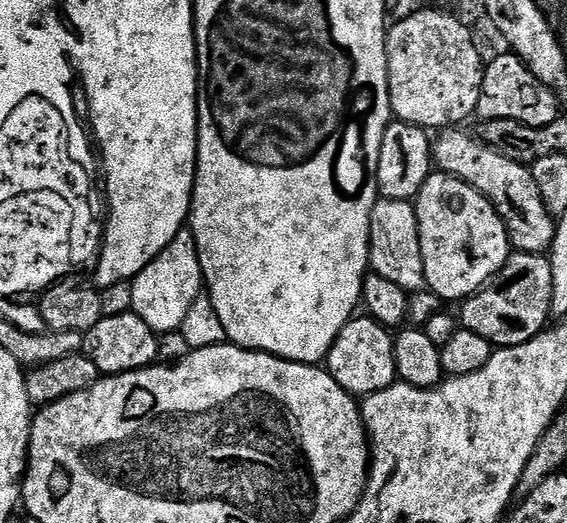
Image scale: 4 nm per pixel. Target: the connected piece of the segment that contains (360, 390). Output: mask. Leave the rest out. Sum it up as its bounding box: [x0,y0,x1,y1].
[326,314,397,398]

